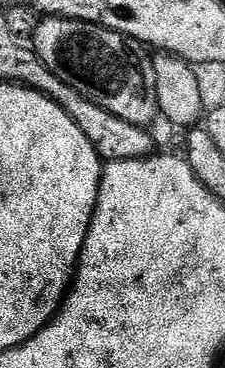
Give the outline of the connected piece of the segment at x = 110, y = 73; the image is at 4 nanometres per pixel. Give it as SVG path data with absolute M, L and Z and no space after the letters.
M47 17L38 22L32 48L37 50L38 59L59 75L67 87L79 91L79 95L103 107L103 111L127 119L127 123L149 127L153 120L158 120L153 62L141 54L144 53L142 46L121 33L91 23L62 17Z

